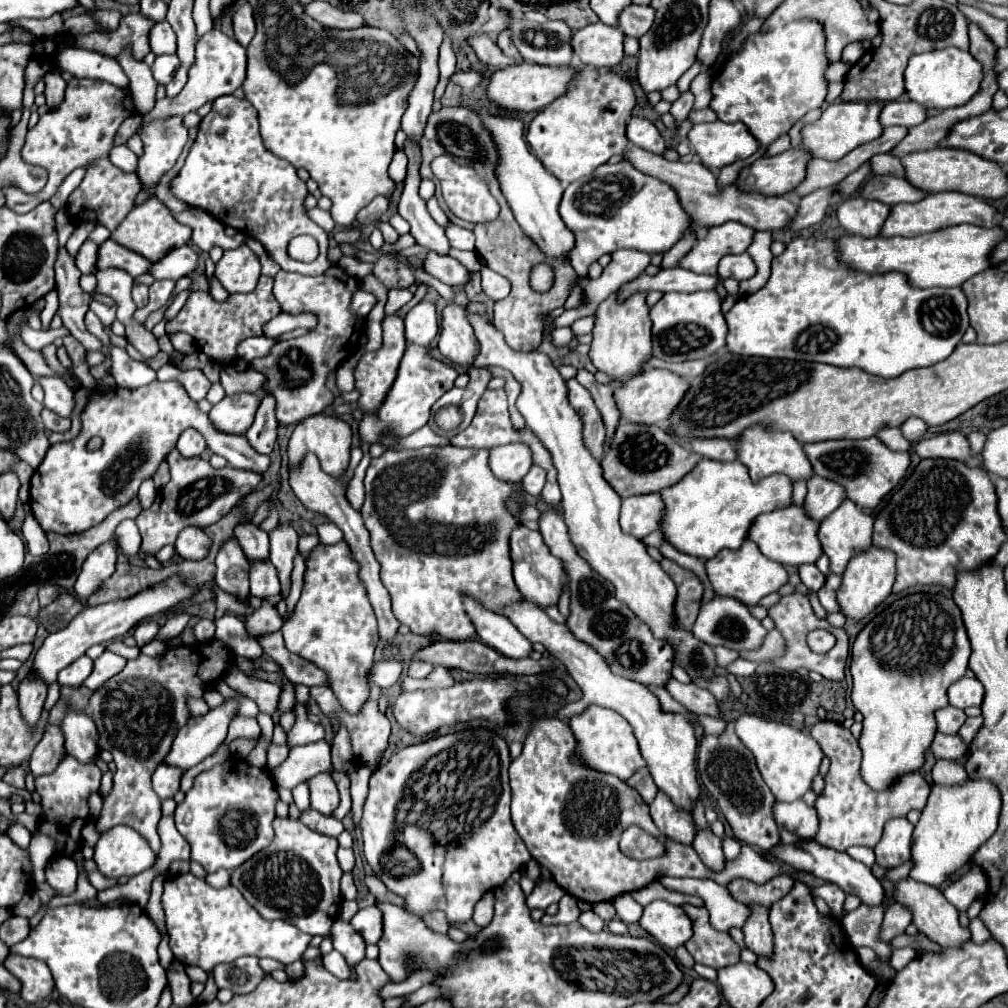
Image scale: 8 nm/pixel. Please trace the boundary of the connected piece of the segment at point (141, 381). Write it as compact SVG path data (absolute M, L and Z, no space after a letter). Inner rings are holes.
M113 346L109 350L111 356L111 376L115 378L119 388L139 388L151 384L155 380L155 372L141 362L135 362L123 348Z

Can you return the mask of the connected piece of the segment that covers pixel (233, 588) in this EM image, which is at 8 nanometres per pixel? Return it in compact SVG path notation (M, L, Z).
M235 536L219 546L215 564L217 586L227 594L233 594L239 602L249 604L249 562Z

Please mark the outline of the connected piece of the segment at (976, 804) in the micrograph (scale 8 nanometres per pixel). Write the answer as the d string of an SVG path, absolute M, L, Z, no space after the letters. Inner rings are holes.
M969 780L961 786L939 786L933 784L927 806L921 812L921 820L913 830L913 842L911 842L911 862L913 868L909 876L917 882L929 884L929 886L941 886L945 884L957 870L961 870L965 864L969 864L971 856L979 850L983 842L987 842L995 830L997 830L997 818L1001 810L1001 800L999 800L999 790L991 786L991 782L983 780Z

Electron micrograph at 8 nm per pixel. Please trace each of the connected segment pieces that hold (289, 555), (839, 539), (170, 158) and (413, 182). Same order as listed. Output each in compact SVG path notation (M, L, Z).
M279 524L275 530L269 532L271 538L271 564L277 568L281 580L281 596L287 598L291 590L291 570L293 560L297 554L297 532L291 524Z
M845 500L835 512L831 512L819 526L819 538L823 552L831 560L831 572L843 574L849 560L857 552L865 552L871 546L873 518L863 514L859 506Z
M169 118L163 122L149 122L143 128L141 140L145 154L139 158L137 174L141 178L143 188L147 188L151 194L155 192L155 186L159 178L173 168L177 158L183 152L183 146L189 140L187 128L181 122L183 118Z
M405 140L405 154L409 158L407 164L407 176L403 180L403 194L399 200L399 214L411 224L411 236L417 244L427 246L429 250L435 250L439 254L449 252L449 240L443 232L443 228L431 218L431 214L425 208L425 200L419 196L419 166L421 166L421 146L415 140Z

